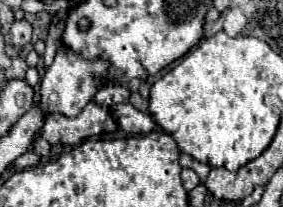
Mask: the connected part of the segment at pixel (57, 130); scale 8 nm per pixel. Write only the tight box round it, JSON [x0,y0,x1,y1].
[41,102,119,146]

